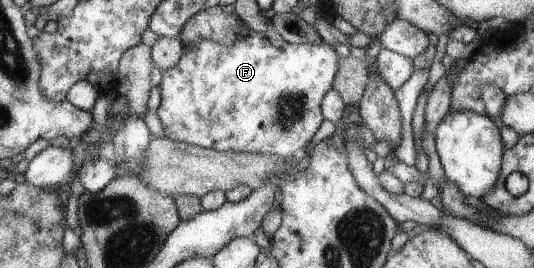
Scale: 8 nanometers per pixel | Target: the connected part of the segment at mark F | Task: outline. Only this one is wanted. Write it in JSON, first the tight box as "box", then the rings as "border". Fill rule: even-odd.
{"box":[157,31,341,159],"border":[[[252,31],[231,46],[201,39],[189,50],[184,48],[175,66],[161,73],[161,104],[157,115],[165,137],[175,142],[186,142],[220,152],[262,152],[278,154],[286,159],[303,157],[306,152],[304,147],[322,125],[320,101],[334,89],[340,63],[341,58],[334,46],[323,41],[318,45],[287,44],[276,48],[266,36]]]}

